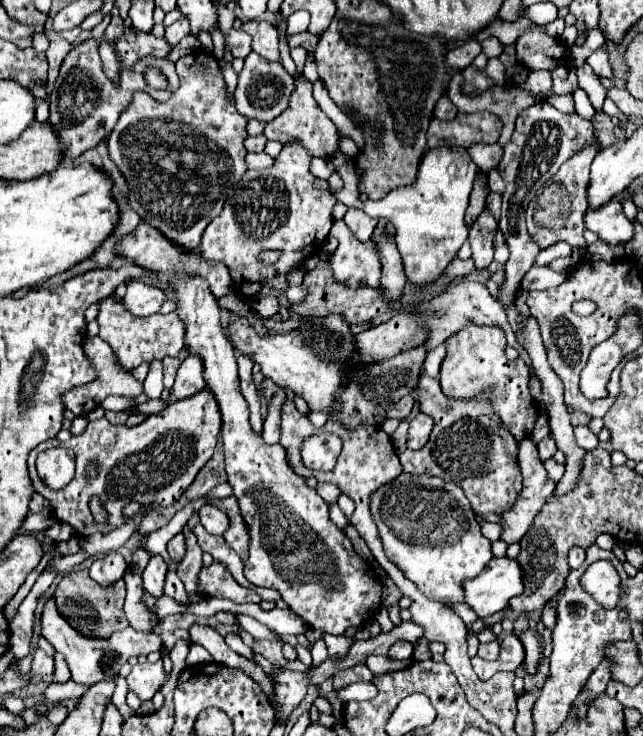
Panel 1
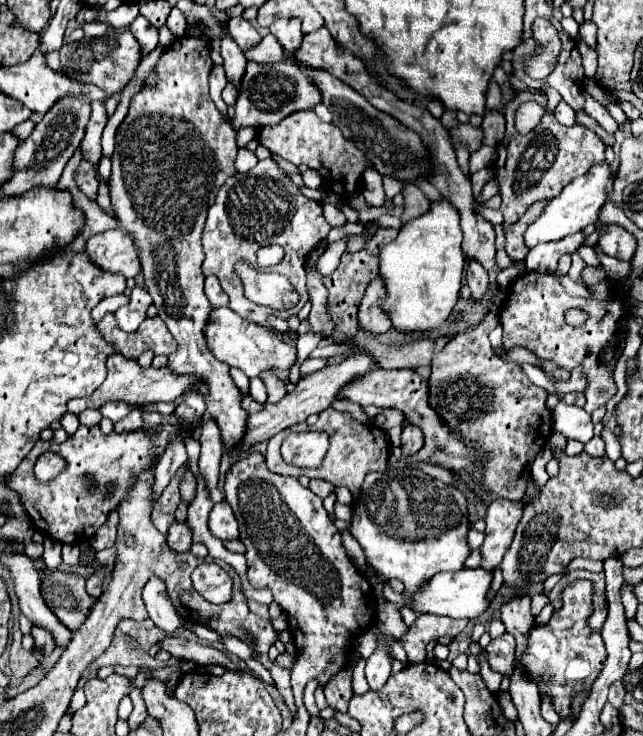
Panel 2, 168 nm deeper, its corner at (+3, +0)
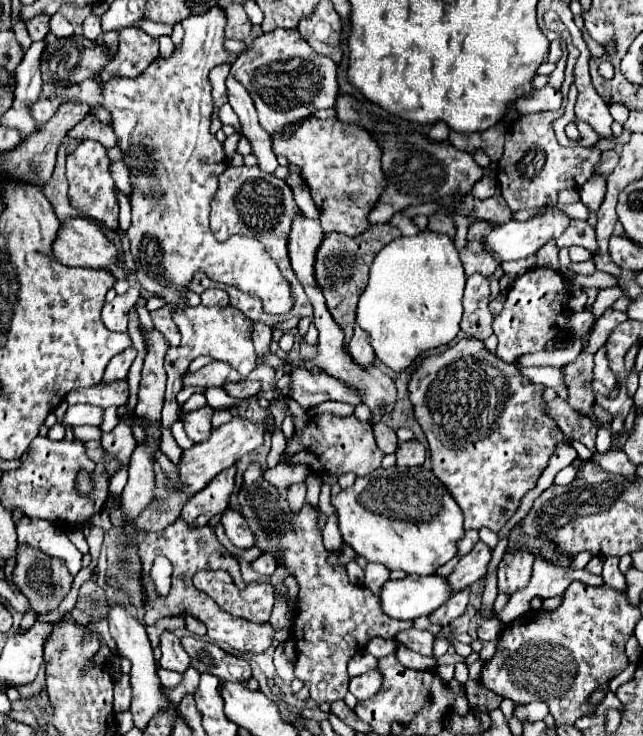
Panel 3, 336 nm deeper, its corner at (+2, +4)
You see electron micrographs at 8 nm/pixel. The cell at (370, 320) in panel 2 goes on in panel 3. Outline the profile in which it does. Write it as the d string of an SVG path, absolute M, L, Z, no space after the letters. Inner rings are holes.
M354 327L354 329L356 329L356 333L354 333L352 341L346 345L348 353L356 359L356 363L360 363L360 365L372 365L374 363L374 351L372 351L368 333L360 331L360 327Z

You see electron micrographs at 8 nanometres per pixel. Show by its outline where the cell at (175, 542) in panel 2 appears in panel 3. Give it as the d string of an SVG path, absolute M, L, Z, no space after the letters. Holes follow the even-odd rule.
M234 467L218 473L202 491L192 495L182 509L180 519L192 527L204 527L208 521L228 507L230 493L234 491Z

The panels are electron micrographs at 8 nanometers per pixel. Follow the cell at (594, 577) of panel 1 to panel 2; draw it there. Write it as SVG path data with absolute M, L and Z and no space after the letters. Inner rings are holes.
M575 581L563 591L563 605L553 613L549 623L535 625L529 631L527 651L519 659L523 671L535 679L539 695L551 699L553 709L565 719L571 713L571 703L579 693L587 693L599 671L605 663L605 643L599 633L587 625L587 611L593 611L591 605L593 587L591 581Z

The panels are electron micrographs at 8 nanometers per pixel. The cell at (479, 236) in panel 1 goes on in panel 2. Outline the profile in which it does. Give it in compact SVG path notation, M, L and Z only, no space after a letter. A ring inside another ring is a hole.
M469 261L465 275L467 275L467 283L471 287L471 301L481 301L483 295L487 293L487 285L489 285L487 271L479 263Z

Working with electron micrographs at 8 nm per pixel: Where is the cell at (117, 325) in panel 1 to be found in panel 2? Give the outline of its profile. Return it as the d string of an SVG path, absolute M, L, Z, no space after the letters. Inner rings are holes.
M107 313L97 323L97 329L105 339L109 339L109 343L119 353L123 353L129 359L137 359L147 349L151 349L155 355L171 355L175 351L175 339L159 317L153 317L153 319L147 317L135 333L125 333L125 331L119 331L115 323L115 315Z

